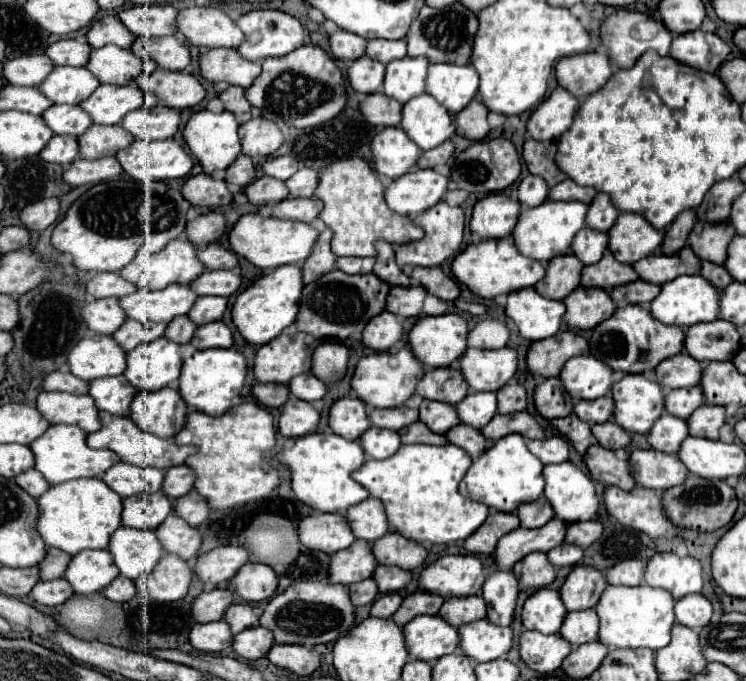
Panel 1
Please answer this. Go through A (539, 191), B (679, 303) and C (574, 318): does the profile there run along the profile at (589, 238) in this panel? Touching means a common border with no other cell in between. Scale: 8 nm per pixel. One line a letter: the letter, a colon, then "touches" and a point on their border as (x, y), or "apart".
A: apart
B: apart
C: apart

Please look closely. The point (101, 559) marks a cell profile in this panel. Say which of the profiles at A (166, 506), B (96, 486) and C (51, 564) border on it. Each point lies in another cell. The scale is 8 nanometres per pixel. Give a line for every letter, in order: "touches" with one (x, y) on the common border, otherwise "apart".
A: apart
B: touches (89, 549)
C: touches (66, 566)

